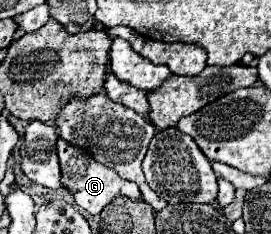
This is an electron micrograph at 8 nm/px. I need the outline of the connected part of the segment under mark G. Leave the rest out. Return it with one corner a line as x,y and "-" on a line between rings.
62,138
58,140
56,148
58,148
58,158
60,158
62,184
64,184
64,188
68,188
72,192
74,202
82,210
86,210
88,214
92,214
92,216
100,214
116,196
126,196
130,200
140,200
140,190
136,188
136,184
122,180
120,176
116,176
116,172
112,172
106,166
98,164
96,160
92,160
92,156
88,156
88,152
82,152
82,148
70,146

